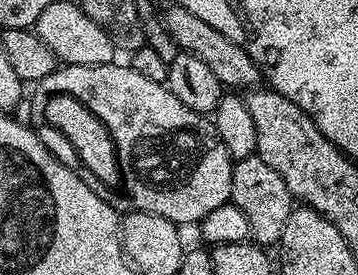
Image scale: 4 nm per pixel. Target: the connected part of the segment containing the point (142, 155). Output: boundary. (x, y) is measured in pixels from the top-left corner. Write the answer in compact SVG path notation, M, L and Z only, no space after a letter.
M114 62L99 66L61 64L54 72L47 74L47 78L36 81L35 88L37 93L31 96L34 109L41 110L50 96L71 95L103 122L117 151L123 188L129 191L129 200L136 211L159 214L172 224L186 226L196 225L204 216L211 214L215 206L230 203L233 157L223 146L212 119L195 110L187 110L187 106L183 106L183 102L179 102L179 98L175 98L165 84L143 78L143 74L128 63Z

